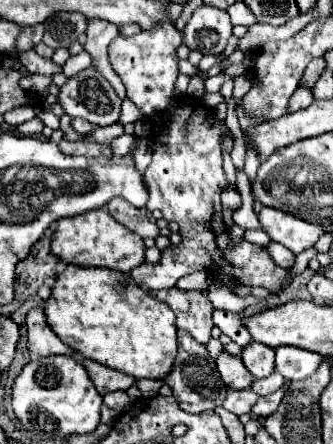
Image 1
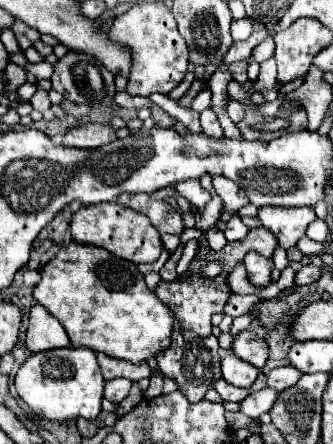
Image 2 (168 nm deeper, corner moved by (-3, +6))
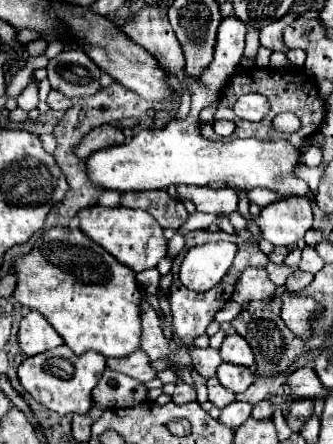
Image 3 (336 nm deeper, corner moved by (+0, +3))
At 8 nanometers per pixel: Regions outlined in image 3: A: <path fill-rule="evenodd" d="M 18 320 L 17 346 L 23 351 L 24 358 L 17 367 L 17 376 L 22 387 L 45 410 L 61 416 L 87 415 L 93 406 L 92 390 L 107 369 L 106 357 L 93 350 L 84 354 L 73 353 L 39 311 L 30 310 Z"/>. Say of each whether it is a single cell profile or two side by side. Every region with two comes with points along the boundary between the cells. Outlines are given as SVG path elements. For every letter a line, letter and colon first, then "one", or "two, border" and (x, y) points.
A: two, border (64, 344), (36, 354), (24, 356)

